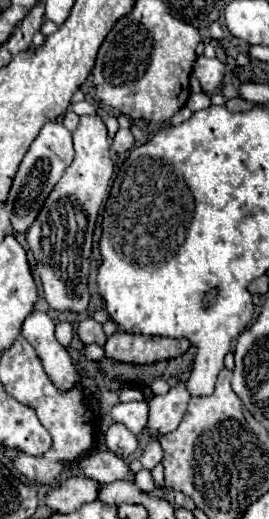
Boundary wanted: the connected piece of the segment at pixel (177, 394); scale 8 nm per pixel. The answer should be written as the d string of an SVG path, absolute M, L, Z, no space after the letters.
M180 382L178 386L170 388L164 396L154 396L150 400L150 418L148 418L148 432L152 438L166 436L166 432L174 432L186 412L190 394Z

